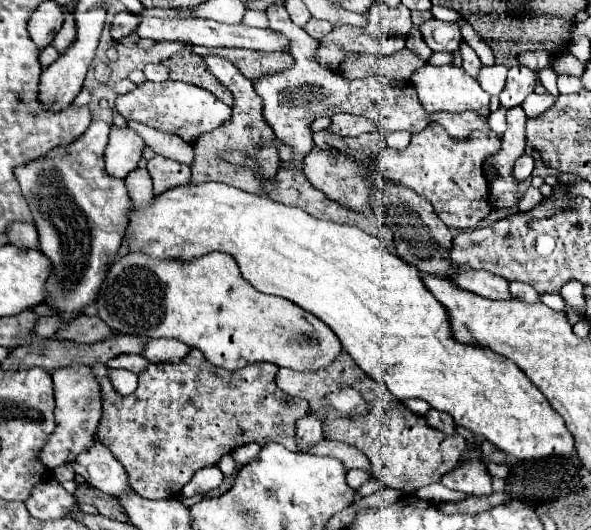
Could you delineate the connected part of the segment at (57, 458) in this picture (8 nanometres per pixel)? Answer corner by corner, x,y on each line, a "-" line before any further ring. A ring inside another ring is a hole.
72,365
64,369
56,369
52,373
54,381
54,397
56,397
56,429
50,435
46,447
40,451
40,461
48,467
60,467
64,463
72,463
74,457
82,451
86,451
96,435
96,425
102,417
102,405
100,405
100,387
86,365

